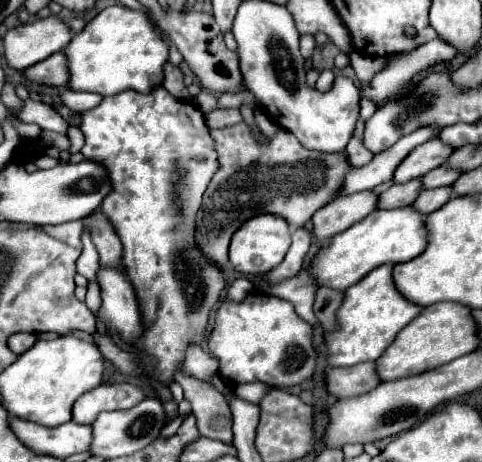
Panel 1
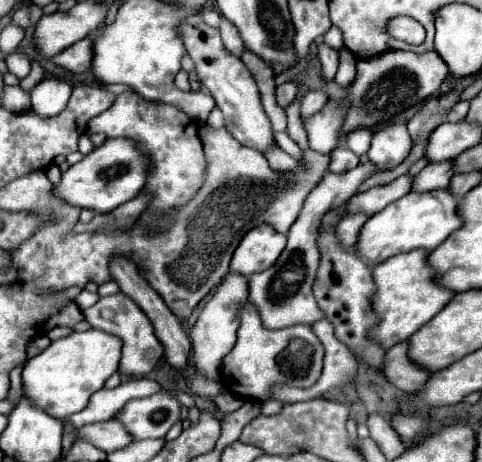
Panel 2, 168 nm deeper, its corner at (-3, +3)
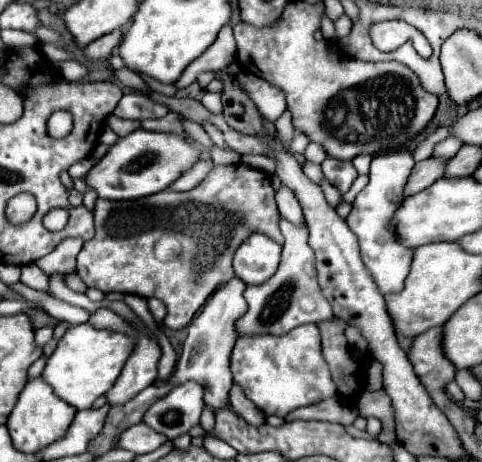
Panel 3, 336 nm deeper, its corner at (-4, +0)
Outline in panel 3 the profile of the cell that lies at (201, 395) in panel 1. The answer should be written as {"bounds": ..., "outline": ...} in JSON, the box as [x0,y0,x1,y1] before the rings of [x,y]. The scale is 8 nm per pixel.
{"bounds":[147,298,167,324],"outline":[[[149,298],[149,300],[147,300],[147,306],[149,306],[149,310],[151,310],[155,322],[163,324],[163,320],[165,320],[165,316],[167,316],[167,308],[165,308],[165,304],[163,304],[161,300],[157,300],[157,298]]]}

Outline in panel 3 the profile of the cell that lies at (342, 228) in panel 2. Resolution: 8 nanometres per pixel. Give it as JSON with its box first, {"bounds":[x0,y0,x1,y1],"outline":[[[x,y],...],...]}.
{"bounds":[345,150,415,294],"outline":[[[409,150],[375,154],[371,160],[369,184],[363,188],[363,192],[357,194],[357,198],[353,202],[353,210],[345,218],[349,228],[357,234],[359,246],[361,246],[361,258],[383,294],[399,292],[403,288],[403,280],[409,274],[409,266],[411,266],[411,258],[413,258],[413,250],[397,244],[393,234],[389,234],[389,230],[387,230],[387,224],[389,224],[393,212],[397,210],[397,204],[403,202],[401,190],[403,190],[413,166],[415,166],[415,158]]]}

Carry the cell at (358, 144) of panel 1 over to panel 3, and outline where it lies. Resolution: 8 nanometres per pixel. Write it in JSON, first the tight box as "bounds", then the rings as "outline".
{"bounds":[321,156,357,194],"outline":[[[327,156],[323,162],[321,162],[321,168],[323,168],[323,174],[325,178],[341,192],[345,194],[353,180],[357,178],[357,170],[353,168],[353,164],[349,160],[337,160],[337,158],[331,158]]]}

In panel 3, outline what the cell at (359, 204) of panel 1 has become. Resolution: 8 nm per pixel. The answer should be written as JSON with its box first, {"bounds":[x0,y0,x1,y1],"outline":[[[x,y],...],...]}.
{"bounds":[403,158,447,196],"outline":[[[427,158],[423,162],[417,162],[403,188],[403,196],[417,194],[417,192],[429,188],[433,182],[437,182],[443,176],[445,162],[447,160],[437,160],[437,158]]]}

